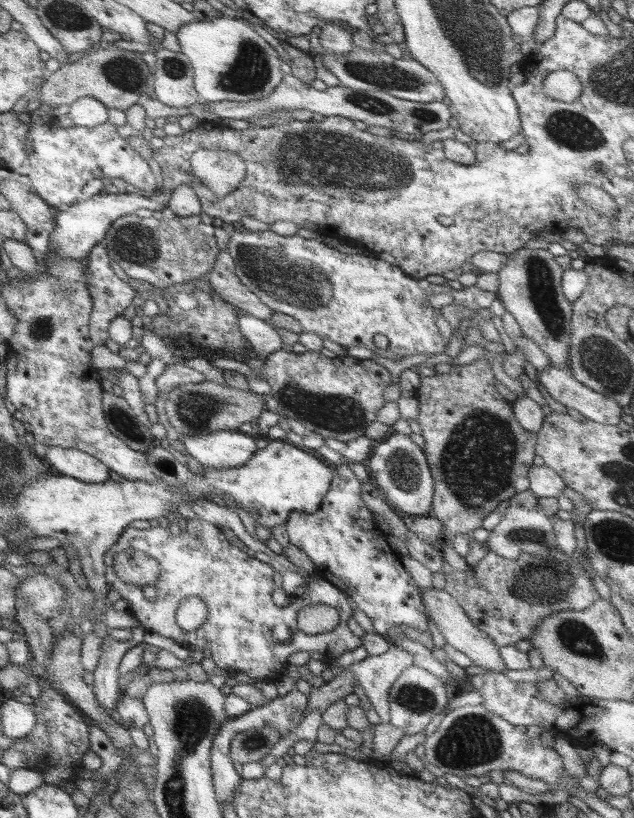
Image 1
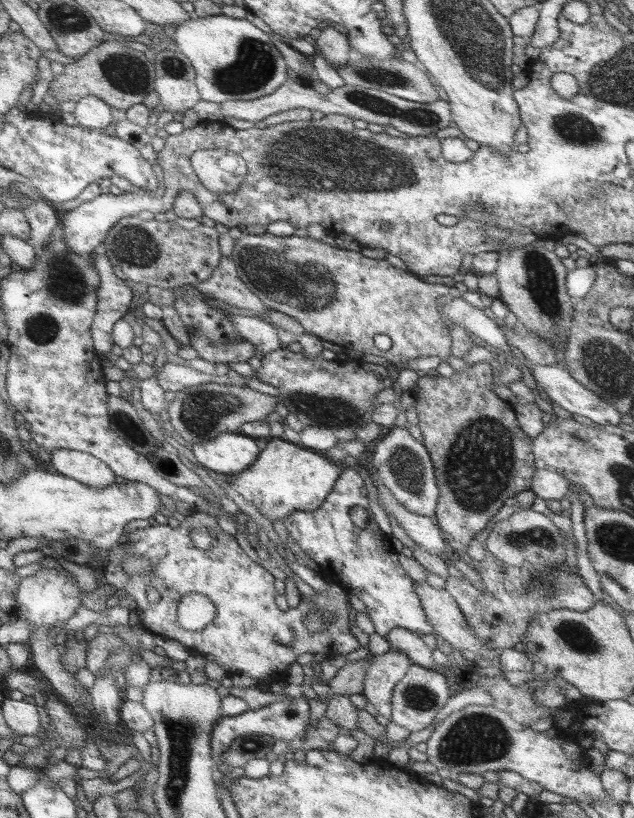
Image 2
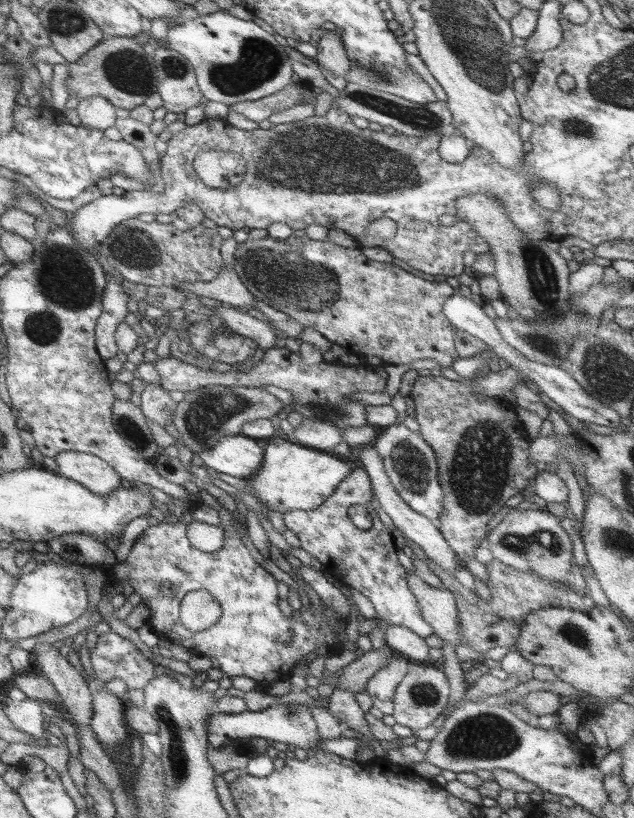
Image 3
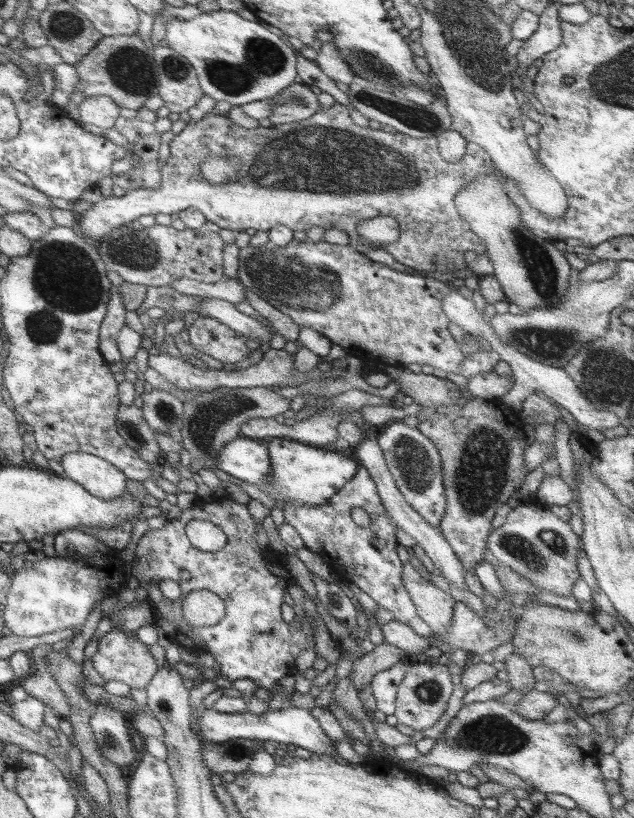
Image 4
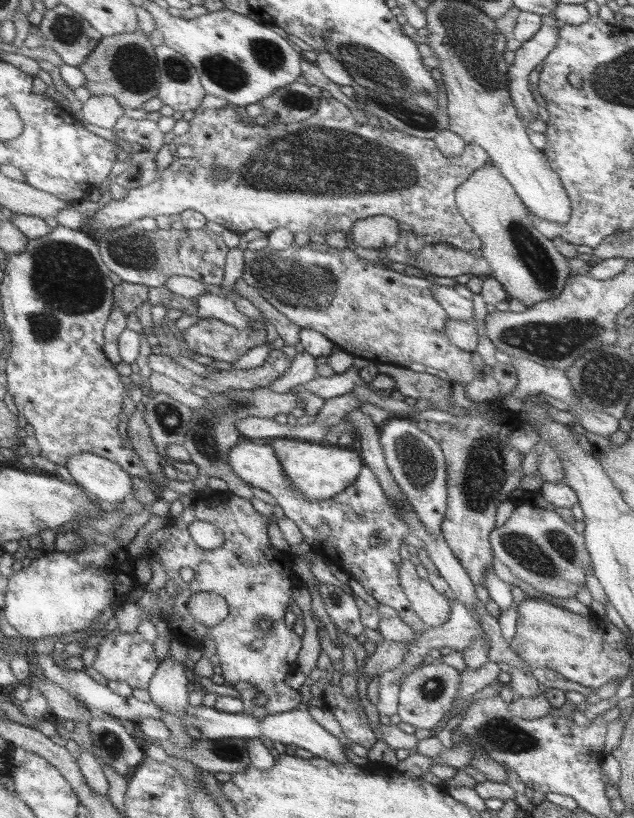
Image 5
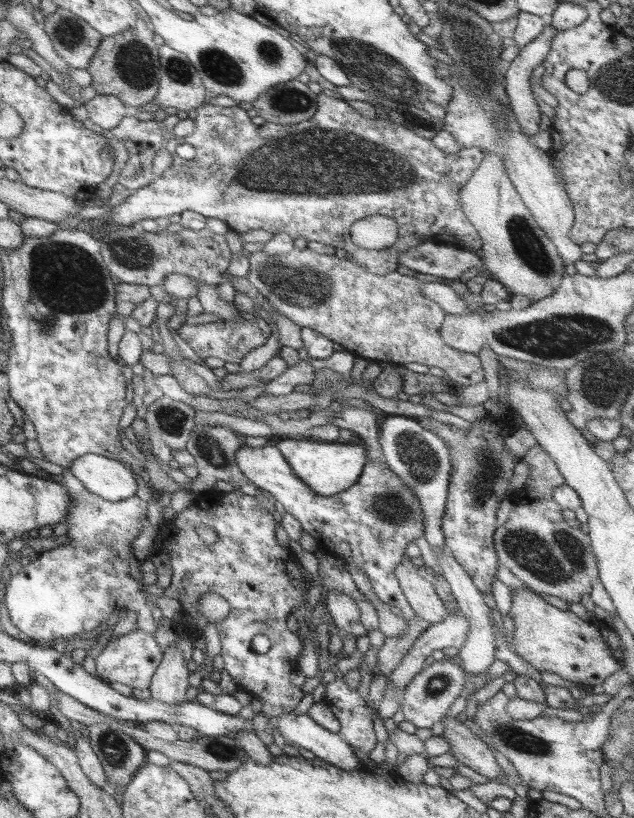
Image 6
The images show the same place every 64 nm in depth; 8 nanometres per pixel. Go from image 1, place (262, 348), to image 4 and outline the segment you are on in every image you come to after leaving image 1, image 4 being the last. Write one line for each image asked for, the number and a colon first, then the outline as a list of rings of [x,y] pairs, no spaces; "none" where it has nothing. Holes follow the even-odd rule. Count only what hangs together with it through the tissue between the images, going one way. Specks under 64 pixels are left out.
2: [[[231,314],[231,322],[233,322],[233,328],[241,334],[243,342],[253,344],[255,354],[265,356],[265,354],[271,354],[273,350],[283,348],[283,344],[277,338],[275,326],[267,324],[267,320],[253,318],[253,316]]]
3: [[[221,306],[221,308],[215,308],[213,310],[221,320],[223,324],[233,332],[233,334],[239,334],[247,340],[253,340],[255,346],[263,352],[271,350],[271,348],[277,348],[275,346],[275,340],[277,336],[273,334],[273,326],[261,322],[261,320],[255,320],[251,318],[249,312],[237,312],[235,308],[227,308],[227,306]]]
4: [[[205,300],[205,302],[199,302],[201,306],[201,314],[203,318],[213,318],[217,322],[221,322],[223,326],[227,326],[229,330],[245,336],[245,338],[255,338],[259,340],[261,344],[271,340],[271,328],[263,322],[257,322],[253,320],[251,316],[245,316],[241,312],[237,312],[231,304],[231,302],[225,302],[225,300]]]

